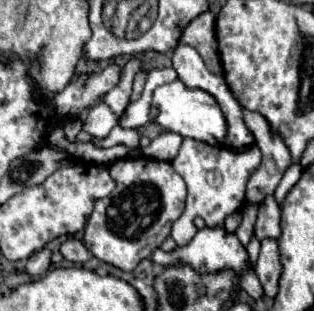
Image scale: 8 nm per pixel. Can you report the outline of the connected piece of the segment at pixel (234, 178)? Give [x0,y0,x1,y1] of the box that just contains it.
[171,138,261,248]

